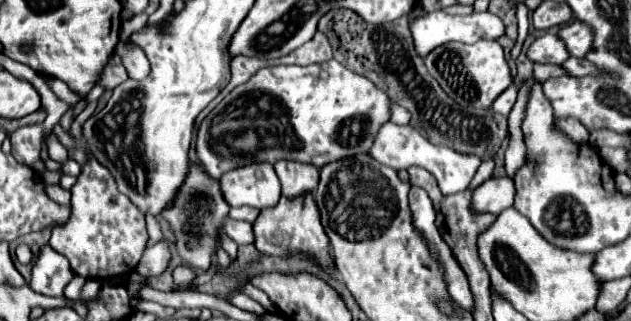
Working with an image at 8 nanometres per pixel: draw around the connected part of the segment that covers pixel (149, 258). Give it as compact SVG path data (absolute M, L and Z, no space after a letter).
M164 241L148 247L136 267L136 273L140 273L142 277L148 277L148 275L160 275L166 265L168 265L168 259L170 259L170 251L166 247Z

